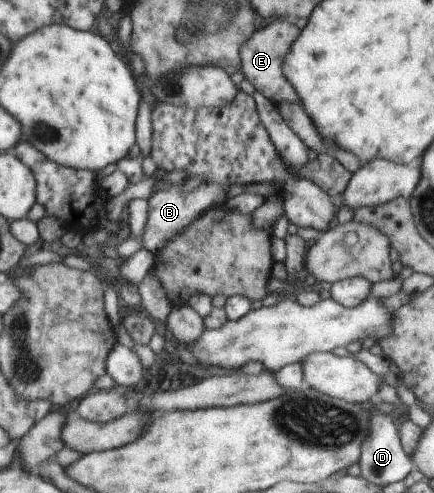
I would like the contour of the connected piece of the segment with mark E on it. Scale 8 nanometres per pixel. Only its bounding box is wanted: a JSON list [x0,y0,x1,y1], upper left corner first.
[240,18,301,104]

